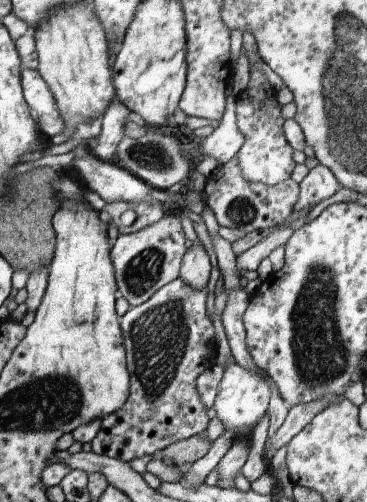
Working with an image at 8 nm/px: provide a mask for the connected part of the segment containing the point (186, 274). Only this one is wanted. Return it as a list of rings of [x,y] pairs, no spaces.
[[[194,241],[184,253],[179,276],[192,288],[204,289],[208,284],[211,268],[210,257],[206,249],[200,241]]]

